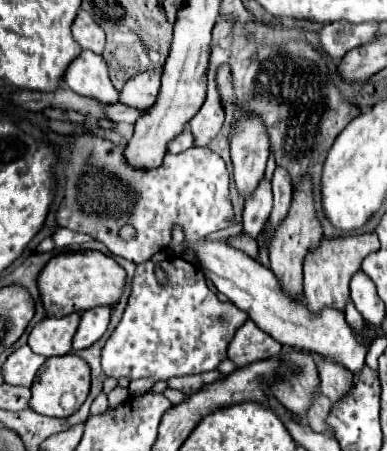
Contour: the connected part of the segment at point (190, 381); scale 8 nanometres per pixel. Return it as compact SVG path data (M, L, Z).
M209 371L209 373L203 373L203 375L185 375L185 377L179 377L179 379L169 379L167 387L183 391L183 393L195 393L203 385L209 385L209 383L221 379L221 377L223 375L219 371Z

